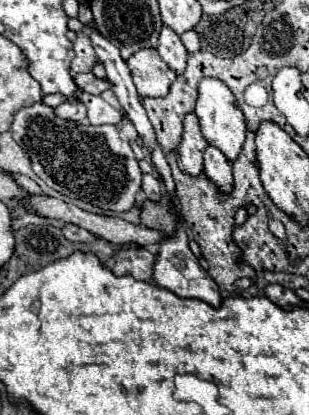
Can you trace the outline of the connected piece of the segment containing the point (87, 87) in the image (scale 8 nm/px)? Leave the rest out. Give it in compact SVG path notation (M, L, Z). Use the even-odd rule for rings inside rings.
M77 74L73 80L75 80L77 88L83 90L83 92L87 92L87 94L101 94L103 90L111 88L107 80L99 80L93 74Z

